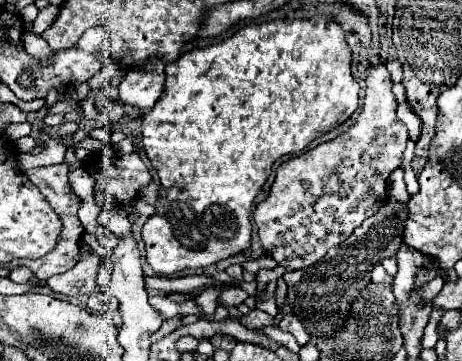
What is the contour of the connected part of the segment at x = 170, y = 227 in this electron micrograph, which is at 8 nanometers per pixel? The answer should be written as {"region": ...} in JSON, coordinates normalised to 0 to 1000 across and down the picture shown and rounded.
{"region":[[[684,47],[675,58],[602,53],[602,58],[563,64],[554,75],[524,75],[498,108],[485,108],[481,119],[468,119],[468,125],[455,125],[455,130],[442,130],[442,136],[420,136],[411,147],[398,147],[390,163],[359,180],[355,263],[307,324],[312,418],[316,418],[316,435],[325,440],[329,463],[338,468],[338,479],[346,490],[346,524],[342,524],[346,557],[338,551],[338,562],[333,562],[338,584],[307,629],[307,668],[312,668],[312,690],[316,690],[316,723],[342,762],[364,767],[364,762],[377,762],[377,756],[398,751],[398,745],[450,740],[450,734],[472,729],[481,717],[494,717],[511,701],[524,701],[541,684],[541,640],[545,640],[541,579],[545,579],[545,562],[550,562],[554,540],[567,529],[567,512],[584,490],[589,457],[615,429],[658,418],[680,385],[688,385],[701,368],[740,346],[775,302],[779,235],[758,202],[758,175],[762,175],[762,158],[758,158],[758,136],[749,125],[740,75],[727,58],[714,58],[710,47]]]}

